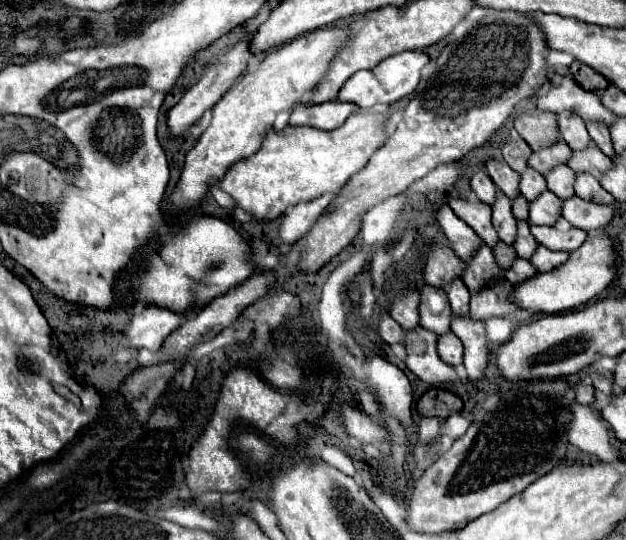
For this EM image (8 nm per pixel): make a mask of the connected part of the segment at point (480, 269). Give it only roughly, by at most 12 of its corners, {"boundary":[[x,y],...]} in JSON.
{"boundary":[[481,246],[467,262],[463,282],[471,292],[505,280],[493,250]]}

